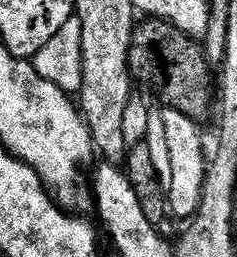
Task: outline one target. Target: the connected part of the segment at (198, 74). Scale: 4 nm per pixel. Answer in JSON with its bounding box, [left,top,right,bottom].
[130,21,216,121]

